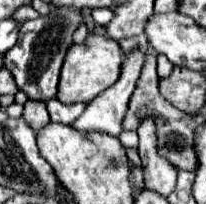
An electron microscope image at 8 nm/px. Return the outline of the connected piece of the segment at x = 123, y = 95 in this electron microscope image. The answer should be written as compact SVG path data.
M139 49L123 55L119 79L103 91L103 95L97 95L97 99L93 99L83 115L73 123L79 131L103 131L115 137L121 133L121 121L139 79L139 71L143 69L143 59L145 53Z

